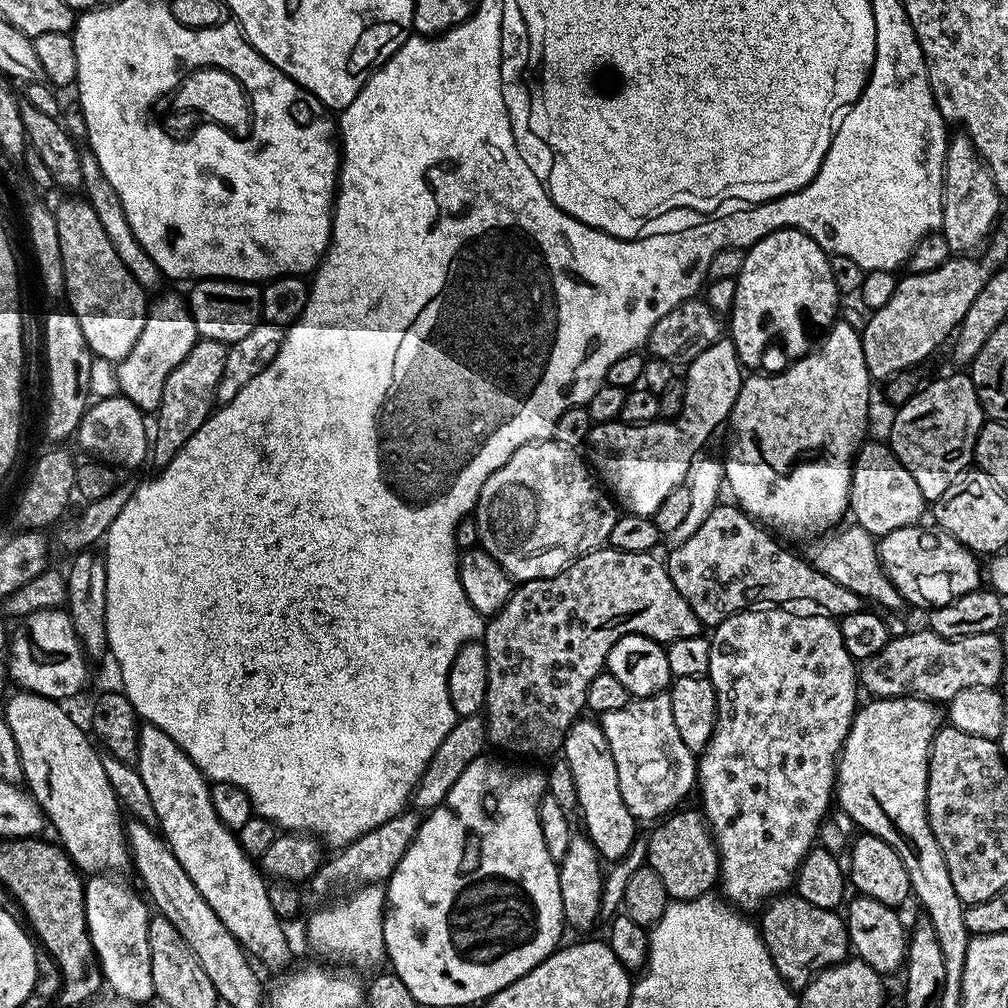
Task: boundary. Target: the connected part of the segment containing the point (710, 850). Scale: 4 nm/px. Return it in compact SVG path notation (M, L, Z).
M676 810L663 817L646 838L647 867L652 868L666 886L669 901L697 900L709 895L717 887L720 878L720 853L716 850L716 841L708 821L699 811L684 811Z

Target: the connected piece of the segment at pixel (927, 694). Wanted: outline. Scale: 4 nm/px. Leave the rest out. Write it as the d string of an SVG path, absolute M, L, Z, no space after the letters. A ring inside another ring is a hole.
M931 630L912 632L909 636L889 639L878 654L863 661L858 668L858 680L872 698L917 696L920 700L947 702L970 686L996 688L1004 672L1006 650L999 635L974 634L971 638L942 638Z

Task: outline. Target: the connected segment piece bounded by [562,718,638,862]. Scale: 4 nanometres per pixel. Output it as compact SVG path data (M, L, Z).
M581 718L572 723L564 739L562 759L568 763L570 771L574 773L574 787L578 789L576 807L578 816L584 819L583 831L588 840L598 850L601 861L622 860L630 850L630 846L638 839L638 832L636 832L638 821L634 814L630 814L630 810L626 810L626 802L622 802L622 790L618 786L618 766L614 766L614 754L610 754L610 742L606 742L606 734L595 719Z

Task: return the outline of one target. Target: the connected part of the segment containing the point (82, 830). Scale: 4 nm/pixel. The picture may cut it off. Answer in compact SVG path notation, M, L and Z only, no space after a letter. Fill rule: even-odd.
M16 690L13 691L13 693L13 696L4 704L2 718L10 726L10 734L14 734L14 742L18 745L18 758L22 762L22 770L24 771L23 783L26 785L30 795L40 803L40 809L44 811L44 815L50 828L53 828L53 830L60 835L60 837L58 837L60 847L68 853L73 864L75 864L76 867L80 869L81 873L84 874L104 874L109 870L116 870L112 868L125 867L127 869L130 864L130 853L128 851L128 837L126 835L126 820L125 817L120 817L120 812L122 813L122 805L118 797L114 794L114 786L110 786L110 778L106 778L106 770L102 770L104 756L98 751L97 745L93 743L89 733L85 731L85 729L84 733L83 730L72 721L72 716L66 709L64 709L67 707L65 707L63 703L51 700L45 696L39 696L33 692Z

